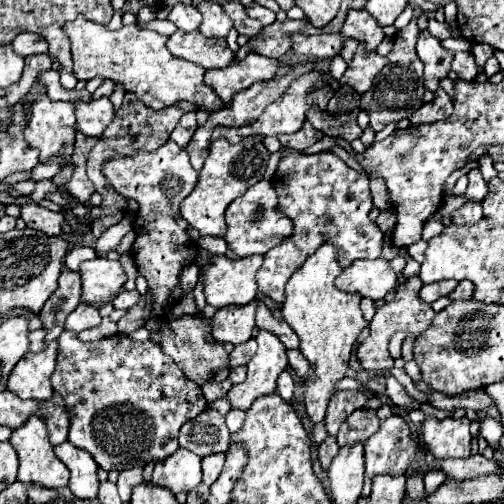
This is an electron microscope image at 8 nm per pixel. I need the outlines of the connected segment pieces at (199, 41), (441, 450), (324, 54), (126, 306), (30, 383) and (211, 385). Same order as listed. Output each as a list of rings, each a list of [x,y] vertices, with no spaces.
[[[176,30],[168,38],[166,48],[174,56],[190,60],[190,62],[202,66],[204,70],[224,68],[234,58],[234,52],[228,48],[226,40],[212,40],[212,38],[206,38],[200,32]]]
[[[426,418],[422,424],[422,436],[428,450],[438,458],[468,458],[470,456],[470,420],[468,418],[448,418],[434,420]]]
[[[300,32],[292,34],[292,50],[308,58],[332,58],[340,52],[342,44],[344,44],[342,34],[320,34],[320,36],[304,36]]]
[[[122,290],[114,300],[112,300],[112,304],[114,304],[114,308],[122,308],[122,310],[130,310],[136,302],[138,302],[138,298],[140,298],[140,294],[136,292],[136,290],[132,290],[132,292],[128,292],[128,290]]]
[[[34,330],[28,334],[30,346],[24,354],[24,360],[16,364],[12,376],[8,376],[8,390],[20,398],[48,400],[52,398],[50,374],[56,366],[56,348],[58,344],[44,344],[44,330]]]
[[[224,380],[224,382],[208,382],[208,384],[202,384],[200,388],[202,388],[202,392],[204,392],[204,398],[208,400],[208,402],[212,402],[212,400],[216,400],[216,398],[222,398],[222,396],[226,396],[228,394],[228,390],[230,390],[230,386],[232,386],[232,382],[230,380]]]

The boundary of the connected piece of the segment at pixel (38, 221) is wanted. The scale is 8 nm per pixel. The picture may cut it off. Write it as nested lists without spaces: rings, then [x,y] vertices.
[[[22,204],[20,218],[26,222],[26,226],[34,230],[42,230],[44,234],[50,236],[60,234],[60,224],[64,222],[64,216],[60,212],[52,212],[40,204]]]

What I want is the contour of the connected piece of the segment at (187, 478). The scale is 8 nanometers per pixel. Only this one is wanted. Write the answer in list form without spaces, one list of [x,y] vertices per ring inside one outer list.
[[[178,448],[172,456],[168,456],[166,460],[160,460],[154,466],[152,484],[170,488],[174,494],[190,492],[200,482],[202,482],[200,456],[184,448]]]

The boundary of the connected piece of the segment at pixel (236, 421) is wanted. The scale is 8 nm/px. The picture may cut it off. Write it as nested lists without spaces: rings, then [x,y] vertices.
[[[231,409],[225,416],[226,425],[231,433],[237,432],[243,426],[246,419],[246,412],[243,410]]]

